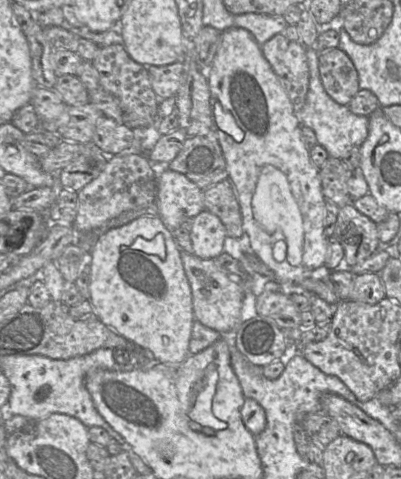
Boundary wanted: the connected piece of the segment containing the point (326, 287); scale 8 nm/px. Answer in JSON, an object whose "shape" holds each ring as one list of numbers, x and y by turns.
{"shape":[[324,266,316,269,312,276,295,281,296,284,287,284,279,280,280,292,290,296,294,293,317,296,331,305,336,305,341,299,329,279,331,271]]}

